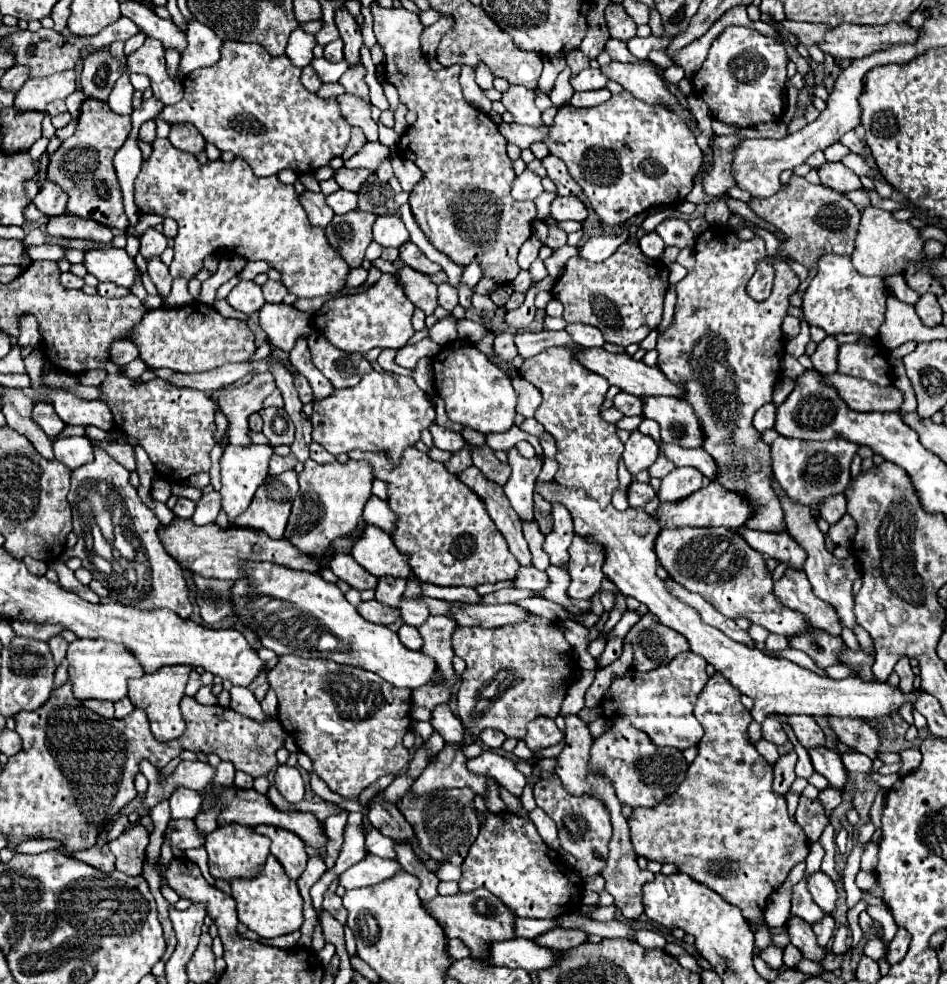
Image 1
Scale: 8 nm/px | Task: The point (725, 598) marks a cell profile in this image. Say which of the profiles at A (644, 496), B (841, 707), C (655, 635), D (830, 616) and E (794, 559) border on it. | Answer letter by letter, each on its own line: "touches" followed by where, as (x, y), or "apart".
A: apart
B: touches (654, 547)
C: apart
D: touches (790, 607)
E: touches (749, 544)

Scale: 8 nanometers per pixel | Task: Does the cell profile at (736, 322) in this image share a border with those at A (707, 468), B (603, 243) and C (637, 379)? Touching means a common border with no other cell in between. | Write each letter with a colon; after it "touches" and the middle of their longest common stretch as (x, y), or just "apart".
A: touches (715, 459)
B: apart
C: touches (673, 381)

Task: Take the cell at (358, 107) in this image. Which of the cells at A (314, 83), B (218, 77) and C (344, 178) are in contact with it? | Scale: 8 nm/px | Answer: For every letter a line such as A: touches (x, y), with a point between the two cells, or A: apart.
A: apart
B: touches (342, 113)
C: apart

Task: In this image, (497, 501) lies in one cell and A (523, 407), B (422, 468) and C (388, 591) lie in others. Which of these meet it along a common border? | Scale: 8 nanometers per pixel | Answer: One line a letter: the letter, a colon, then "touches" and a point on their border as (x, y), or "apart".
A: apart
B: touches (489, 517)
C: apart

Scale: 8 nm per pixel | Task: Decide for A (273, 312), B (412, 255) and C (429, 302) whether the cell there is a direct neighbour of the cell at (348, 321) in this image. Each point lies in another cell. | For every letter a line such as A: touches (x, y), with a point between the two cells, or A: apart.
A: touches (312, 323)
B: apart
C: touches (407, 297)

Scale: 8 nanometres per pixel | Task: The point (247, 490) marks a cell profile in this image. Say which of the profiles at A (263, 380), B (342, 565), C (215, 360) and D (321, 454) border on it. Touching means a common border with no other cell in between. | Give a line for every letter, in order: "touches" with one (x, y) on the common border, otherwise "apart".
A: touches (239, 445)
B: apart
C: apart
D: apart

